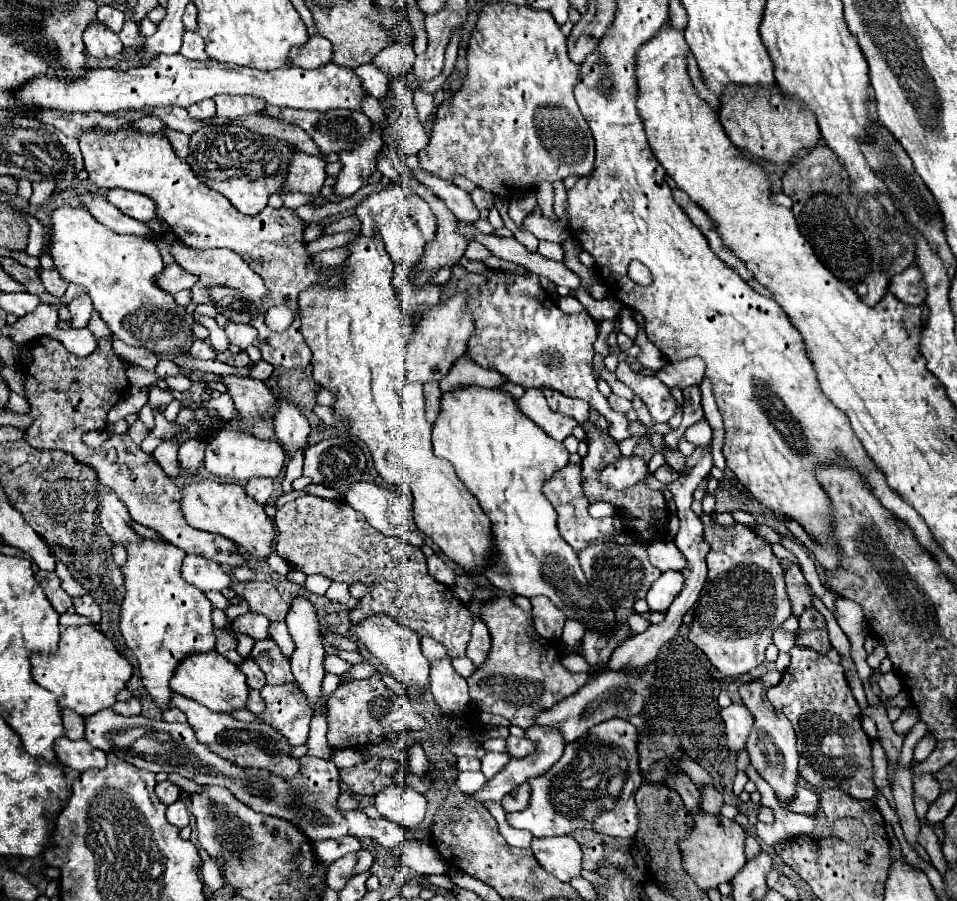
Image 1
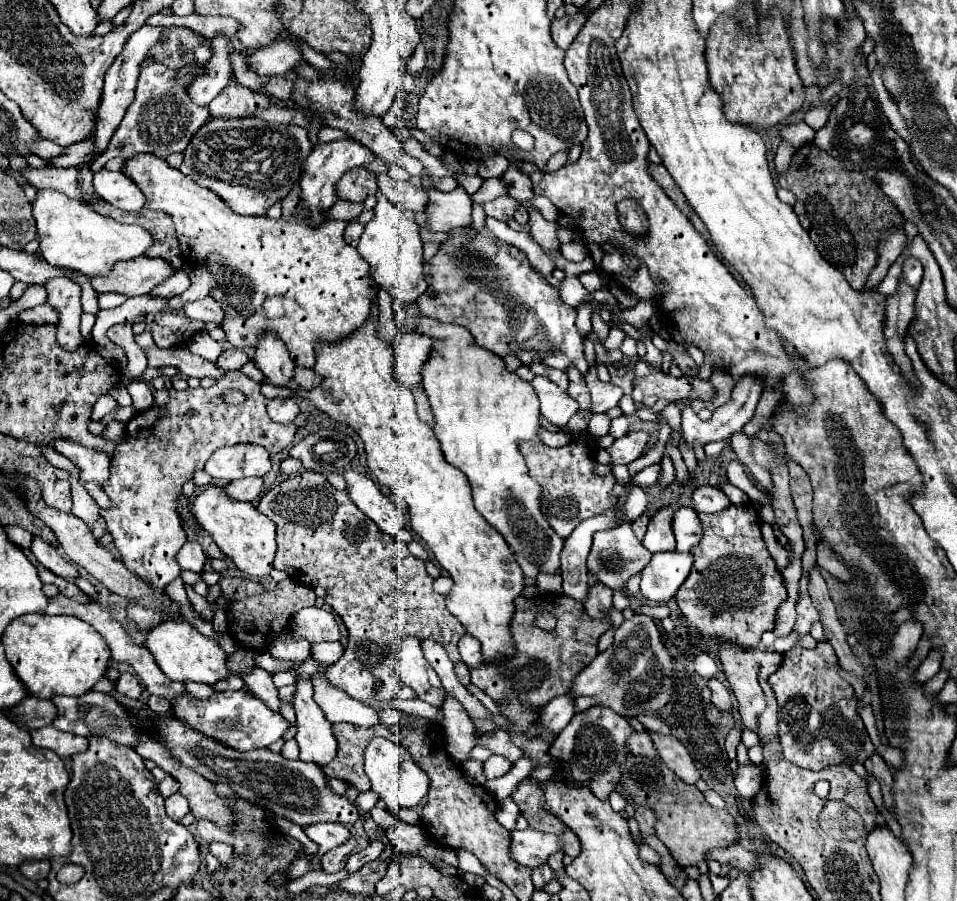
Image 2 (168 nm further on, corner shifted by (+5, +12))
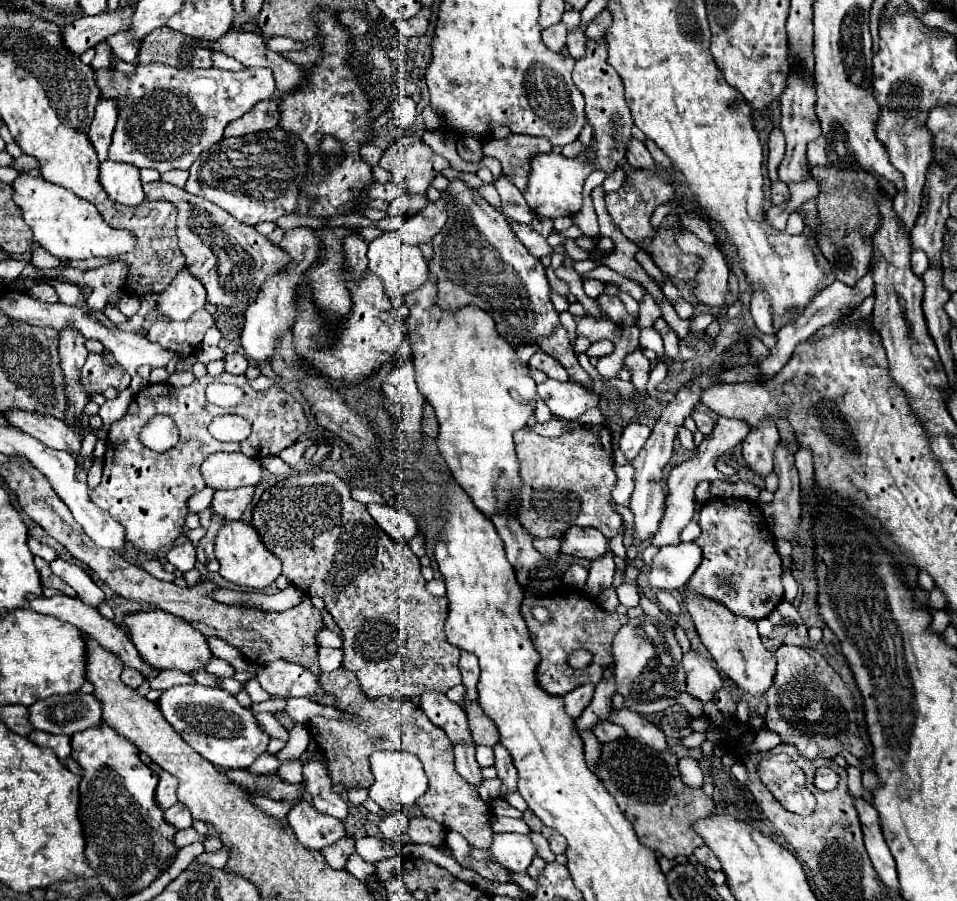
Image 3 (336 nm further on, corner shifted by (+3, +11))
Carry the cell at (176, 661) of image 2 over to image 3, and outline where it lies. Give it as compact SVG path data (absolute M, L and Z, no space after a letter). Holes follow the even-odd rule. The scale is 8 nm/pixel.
M162 609L124 615L124 625L128 627L130 639L134 641L140 657L156 669L180 669L184 673L192 673L196 669L204 669L212 657L208 641L202 637L202 633L198 633L188 621L182 621L180 617L174 617Z

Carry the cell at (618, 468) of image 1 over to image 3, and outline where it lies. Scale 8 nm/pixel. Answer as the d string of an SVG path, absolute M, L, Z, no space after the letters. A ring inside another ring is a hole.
M630 423L624 427L622 437L620 437L620 451L626 455L628 461L632 461L640 453L640 449L648 441L650 433L652 433L652 429L642 423Z

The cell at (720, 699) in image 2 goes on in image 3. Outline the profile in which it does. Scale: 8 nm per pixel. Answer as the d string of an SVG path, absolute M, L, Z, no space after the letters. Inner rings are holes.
M690 651L684 655L682 665L686 671L686 693L694 699L706 703L714 697L716 691L722 689L722 677L708 657Z

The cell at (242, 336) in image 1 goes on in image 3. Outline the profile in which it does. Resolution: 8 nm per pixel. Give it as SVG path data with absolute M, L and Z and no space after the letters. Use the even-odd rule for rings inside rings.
M180 269L174 281L156 299L156 311L172 321L186 321L194 311L202 309L206 289L188 269Z

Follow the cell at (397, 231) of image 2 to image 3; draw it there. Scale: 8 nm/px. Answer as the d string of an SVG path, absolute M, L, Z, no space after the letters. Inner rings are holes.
M386 231L382 237L368 243L368 271L382 279L384 293L394 299L418 289L428 277L428 265L422 257L422 251L412 245L404 245L398 237L398 231Z

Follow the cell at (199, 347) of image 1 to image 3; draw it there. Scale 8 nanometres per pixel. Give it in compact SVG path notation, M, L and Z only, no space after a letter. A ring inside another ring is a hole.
M202 345L196 349L196 359L202 361L202 363L210 363L214 359L222 359L224 357L224 351L220 347L208 347L208 345Z

